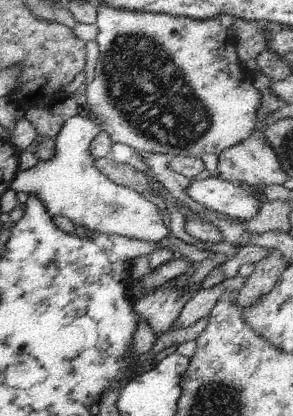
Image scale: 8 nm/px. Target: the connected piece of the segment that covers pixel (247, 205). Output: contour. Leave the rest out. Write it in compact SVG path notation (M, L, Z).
M220 177L191 179L186 194L204 208L246 220L257 214L263 201L255 189L235 185Z

